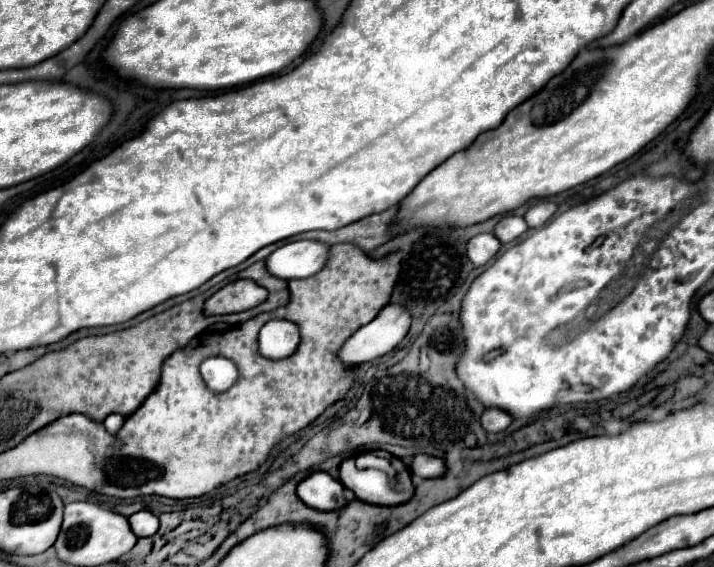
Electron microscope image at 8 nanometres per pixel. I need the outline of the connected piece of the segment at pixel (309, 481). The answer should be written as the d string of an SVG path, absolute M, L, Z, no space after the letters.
M315 471L297 485L299 499L319 511L333 511L345 505L343 485L325 471Z

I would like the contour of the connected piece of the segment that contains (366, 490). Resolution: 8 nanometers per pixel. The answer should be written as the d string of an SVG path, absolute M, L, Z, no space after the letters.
M379 453L385 459L389 459L397 471L397 481L401 483L401 489L395 491L391 487L389 477L383 471L377 469L365 469L359 471L355 467L355 459L349 457L339 465L339 479L341 483L355 493L357 499L365 503L375 503L375 505L401 505L413 497L413 483L411 483L411 473L403 465L401 459L391 457L389 453Z

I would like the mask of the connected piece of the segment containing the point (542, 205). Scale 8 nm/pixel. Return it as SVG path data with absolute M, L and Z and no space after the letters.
M539 201L525 213L525 221L531 229L537 229L545 225L553 217L555 211L557 211L557 205L553 201Z

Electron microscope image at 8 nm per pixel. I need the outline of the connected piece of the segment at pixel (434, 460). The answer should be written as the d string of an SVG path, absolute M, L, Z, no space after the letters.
M413 455L409 469L413 471L415 477L433 479L433 477L441 477L445 473L445 461L439 457L431 457L431 455Z

